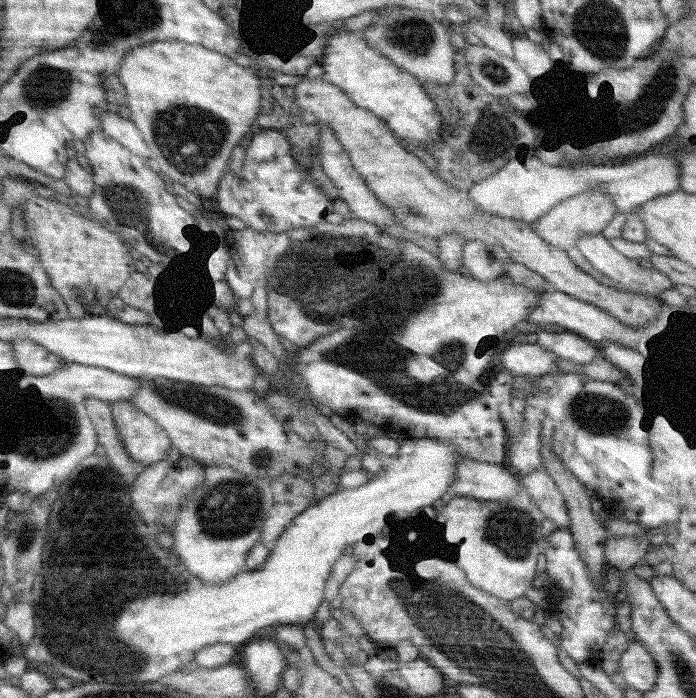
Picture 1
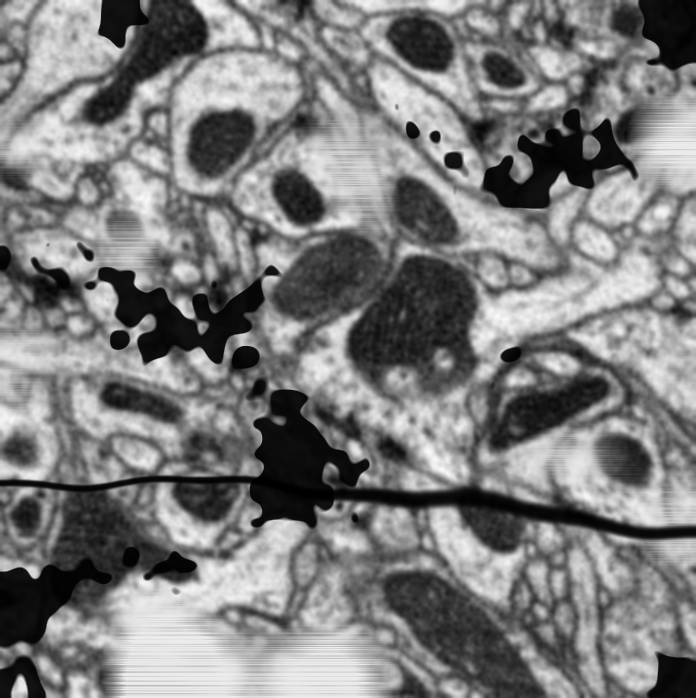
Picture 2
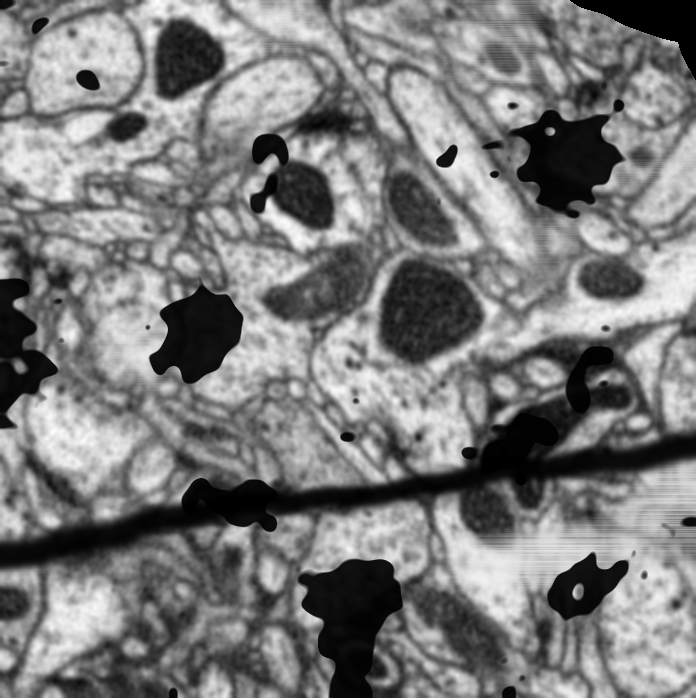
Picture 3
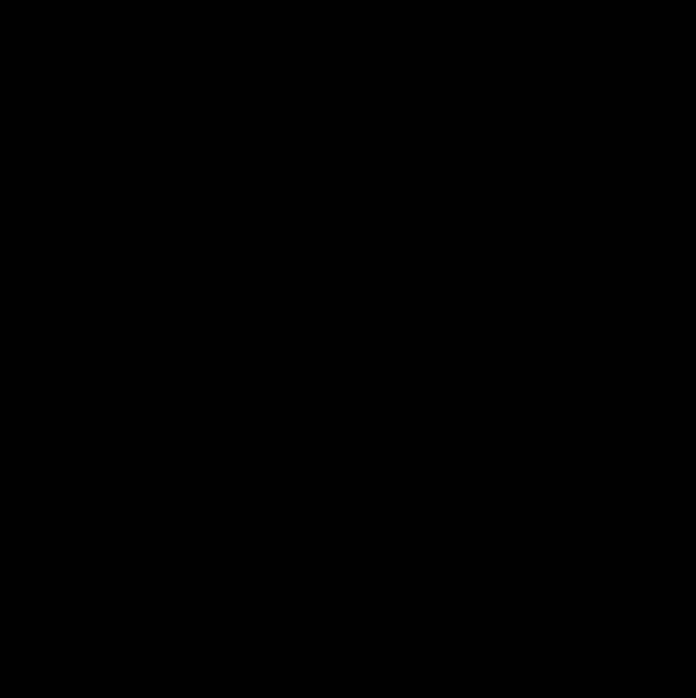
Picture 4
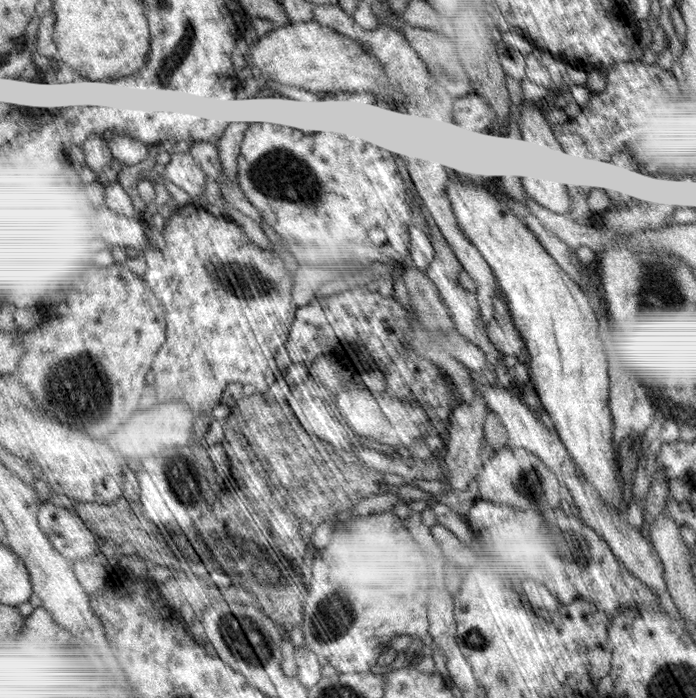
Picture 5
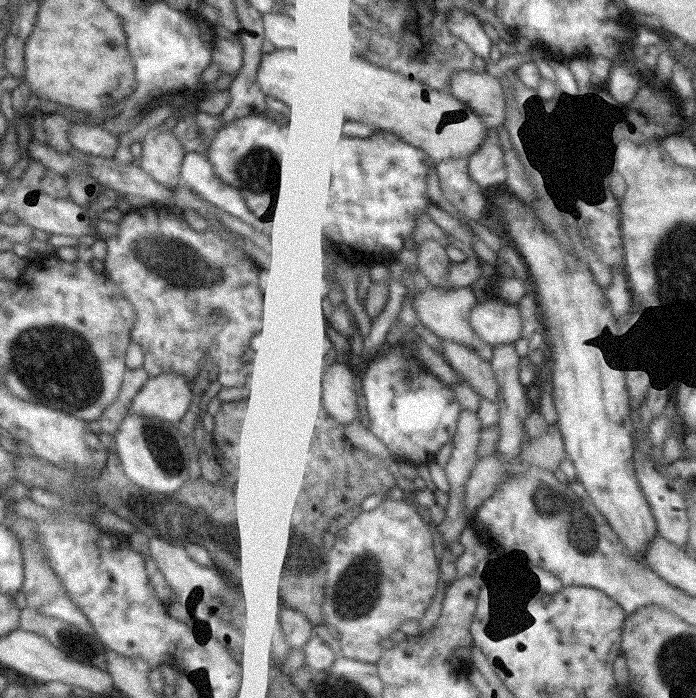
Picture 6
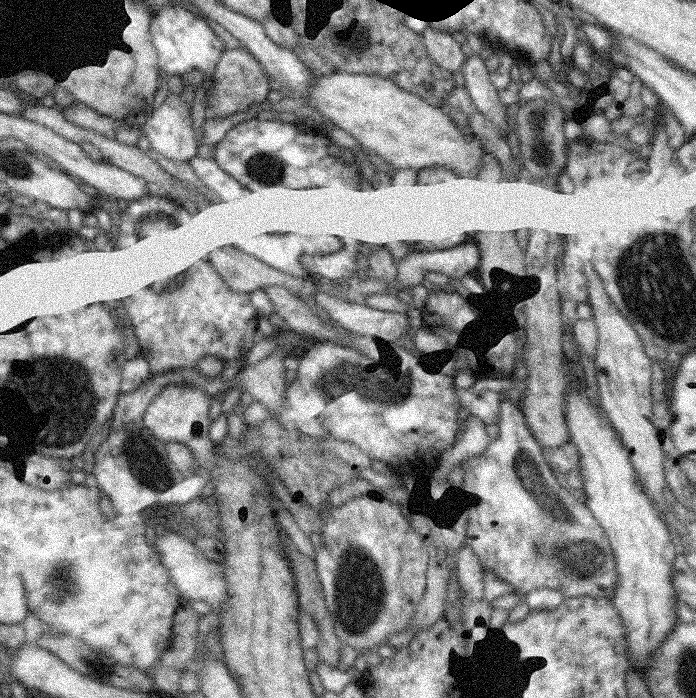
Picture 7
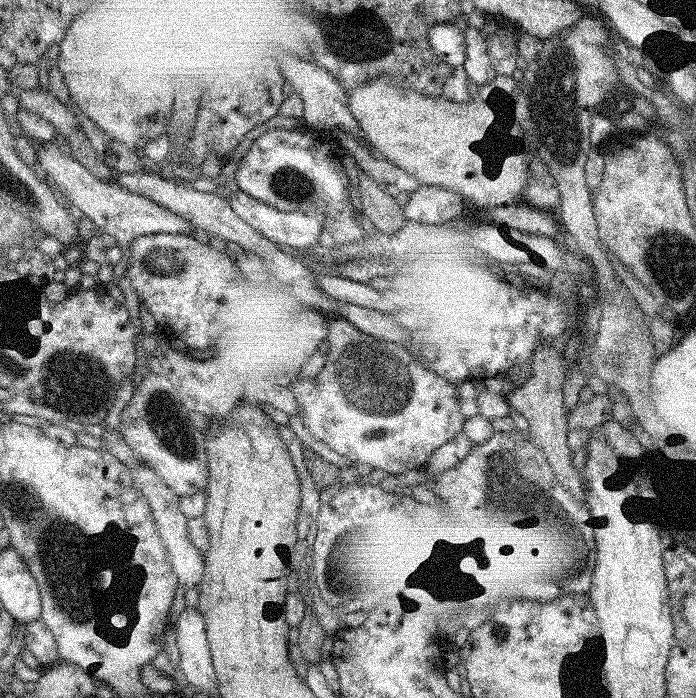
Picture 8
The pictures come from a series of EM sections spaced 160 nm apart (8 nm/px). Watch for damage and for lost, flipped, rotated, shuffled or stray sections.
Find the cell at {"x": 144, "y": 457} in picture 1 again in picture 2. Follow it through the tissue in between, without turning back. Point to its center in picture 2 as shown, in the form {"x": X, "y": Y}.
{"x": 141, "y": 456}

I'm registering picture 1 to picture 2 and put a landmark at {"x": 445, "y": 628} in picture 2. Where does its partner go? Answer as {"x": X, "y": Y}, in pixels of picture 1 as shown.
{"x": 461, "y": 634}

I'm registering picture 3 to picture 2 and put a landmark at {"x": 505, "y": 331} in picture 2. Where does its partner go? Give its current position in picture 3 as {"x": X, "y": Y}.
{"x": 512, "y": 344}

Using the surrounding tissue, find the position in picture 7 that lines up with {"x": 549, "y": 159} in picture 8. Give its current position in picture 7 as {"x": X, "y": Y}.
{"x": 530, "y": 164}

